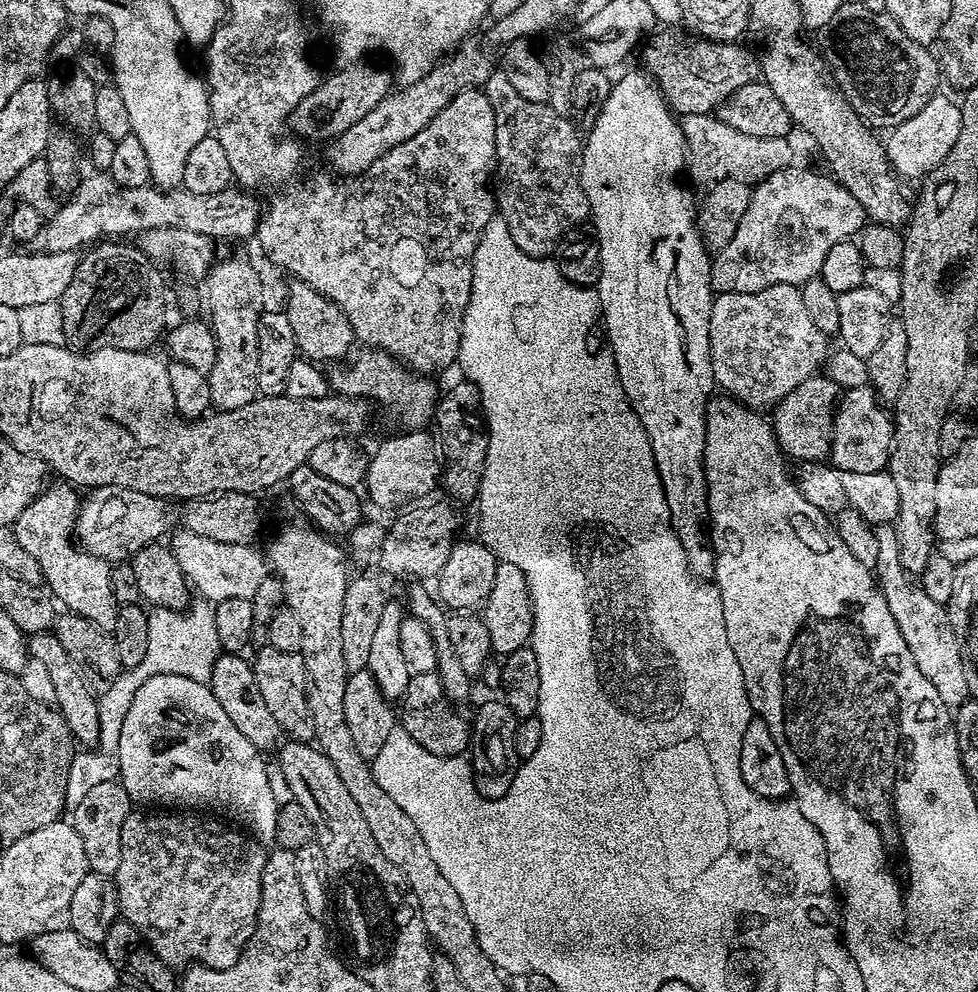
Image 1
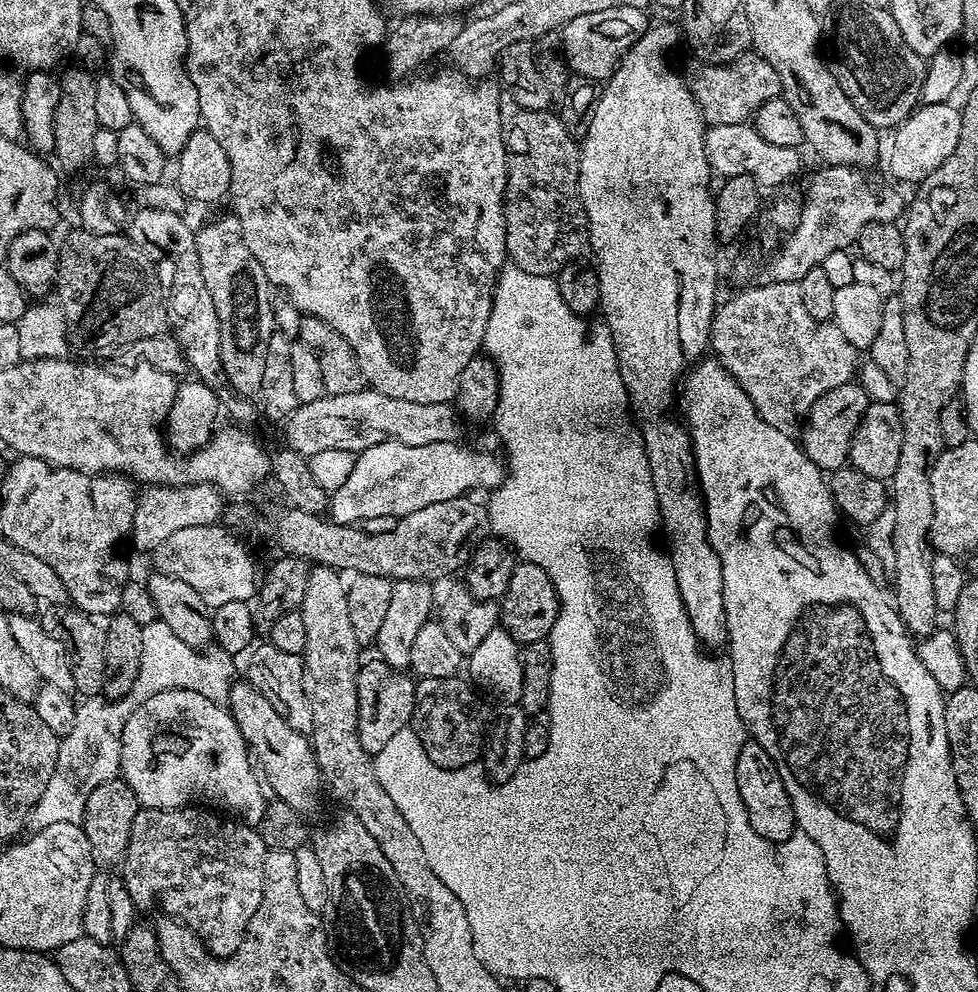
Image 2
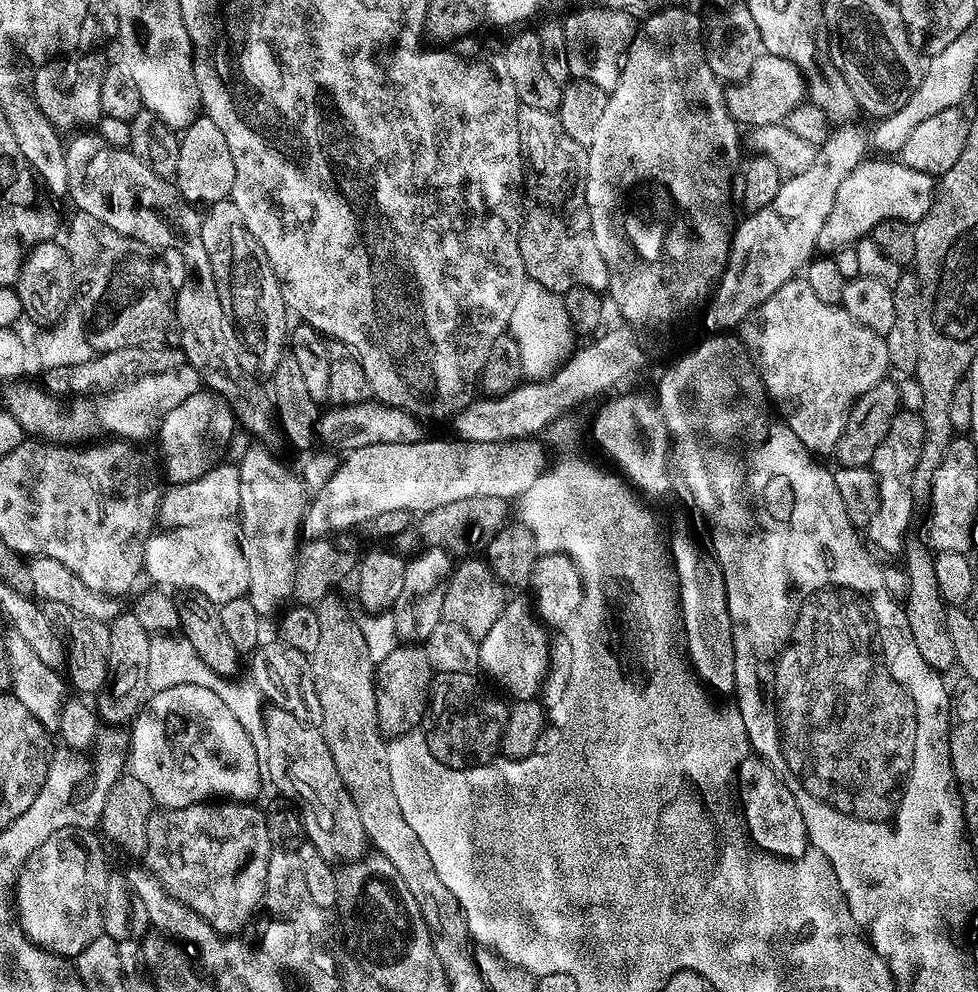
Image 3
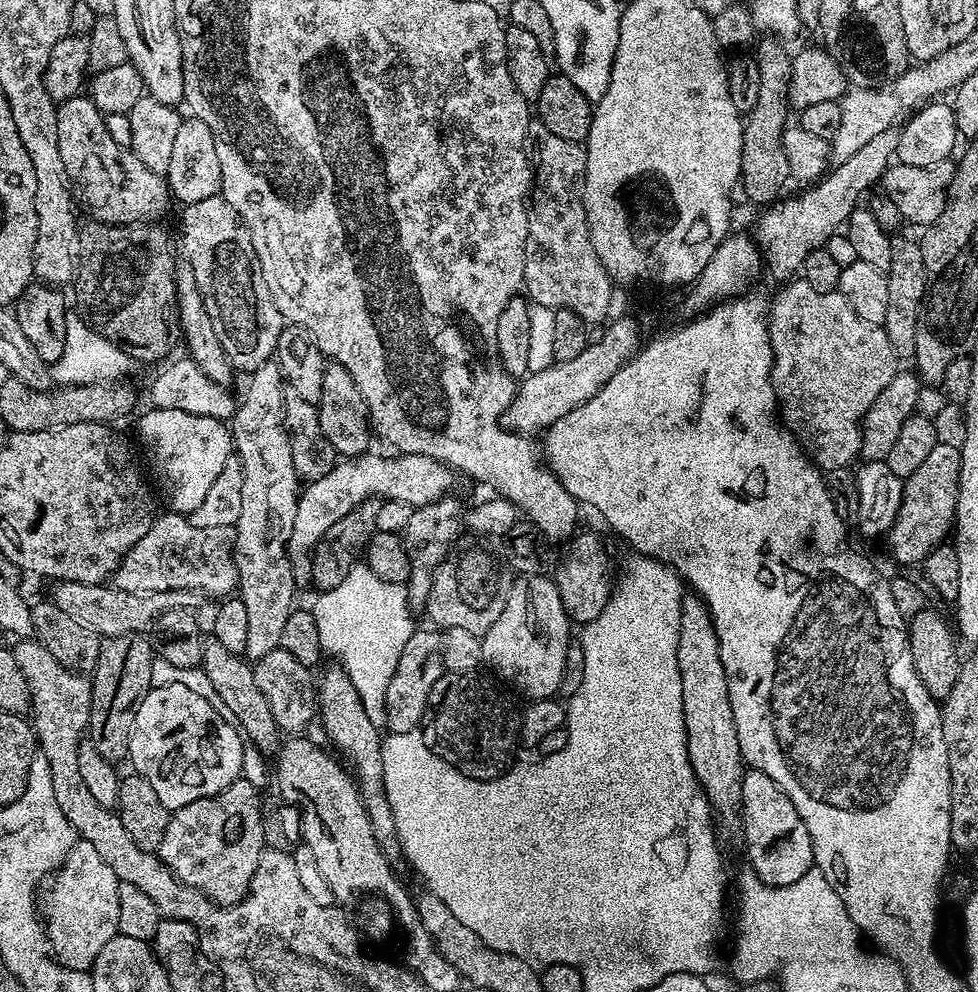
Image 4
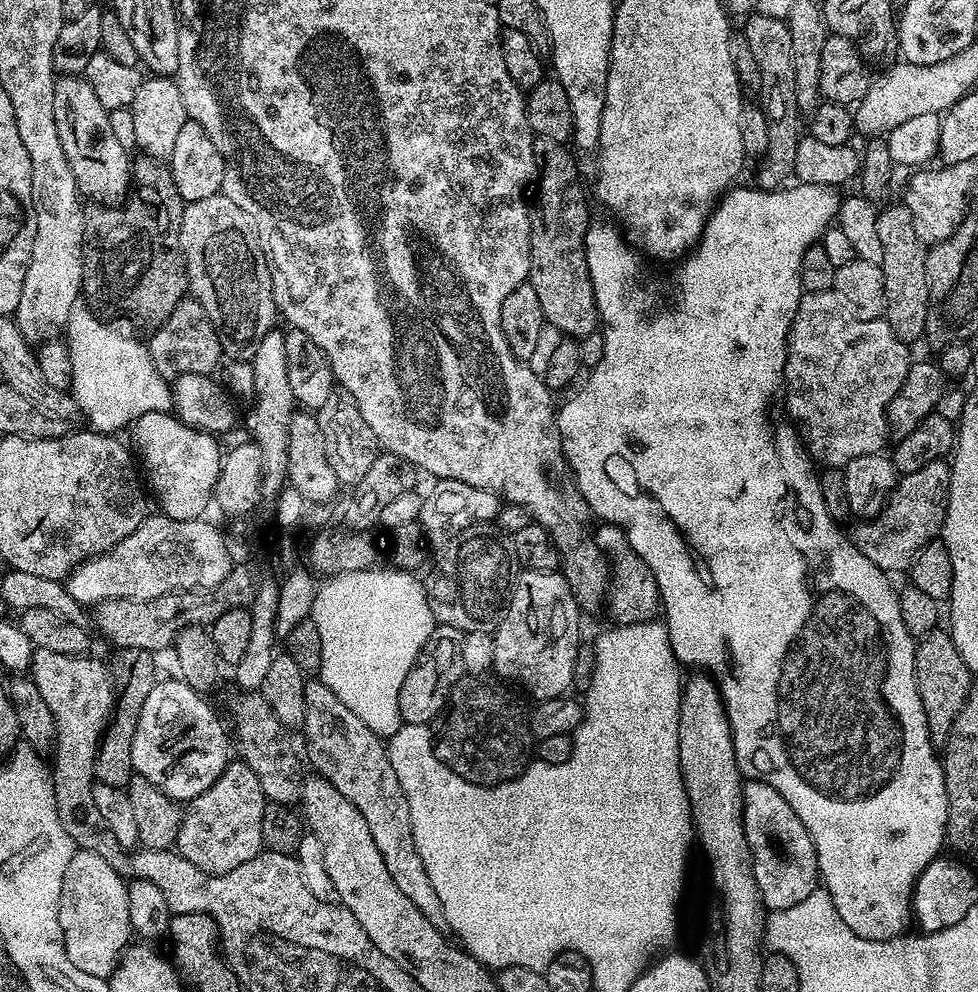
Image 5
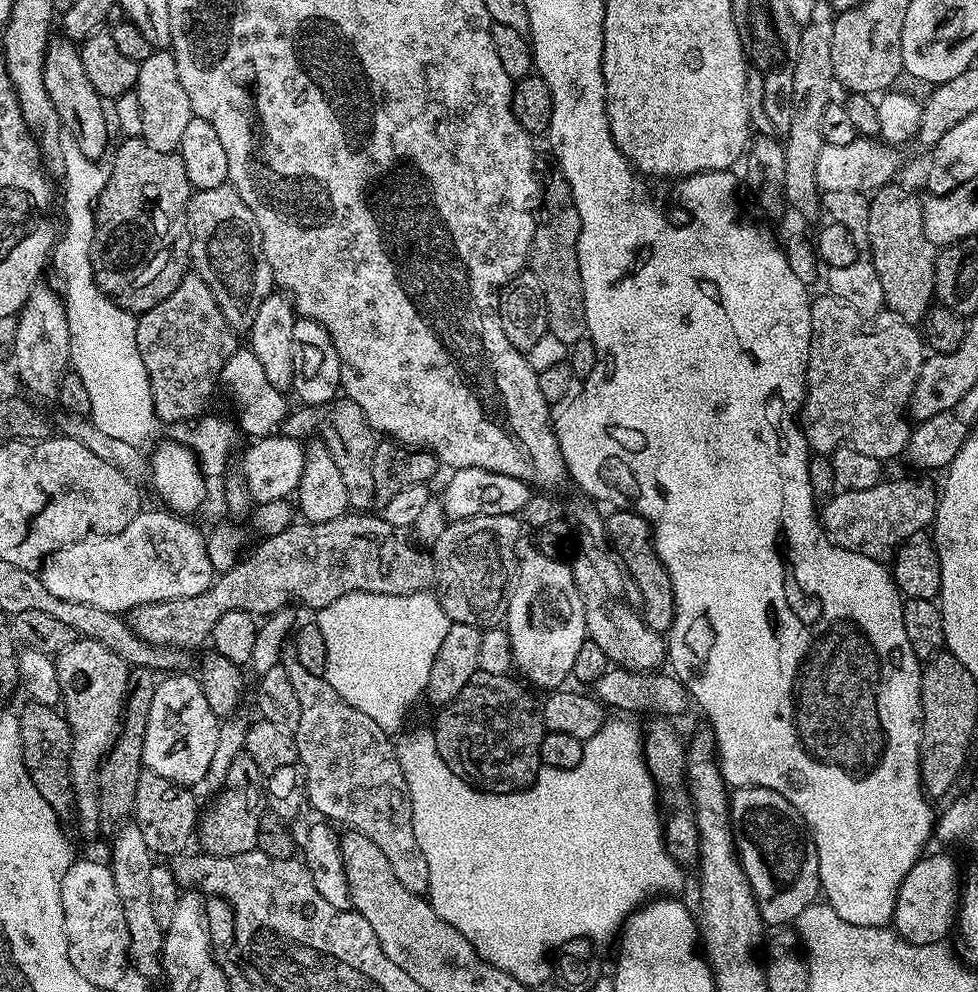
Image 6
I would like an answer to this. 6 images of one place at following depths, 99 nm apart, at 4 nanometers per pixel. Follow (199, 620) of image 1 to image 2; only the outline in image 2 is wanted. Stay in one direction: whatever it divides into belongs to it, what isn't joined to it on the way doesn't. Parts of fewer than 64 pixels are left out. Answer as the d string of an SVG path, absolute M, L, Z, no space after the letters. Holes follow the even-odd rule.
M156 619L154 622L142 627L142 666L138 670L138 678L117 700L107 700L104 694L97 694L81 699L76 709L76 721L70 730L60 741L58 750L58 762L52 775L53 785L72 784L72 809L64 812L64 800L50 790L42 794L38 805L38 816L40 812L40 828L51 824L57 824L65 816L72 824L80 824L84 819L86 798L102 782L110 782L120 776L120 763L122 762L122 730L126 730L126 722L130 714L146 698L150 698L159 692L165 692L171 688L182 690L194 690L206 698L217 702L224 702L228 699L228 692L233 686L234 675L232 676L233 657L229 653L219 650L201 650L191 648L166 622Z

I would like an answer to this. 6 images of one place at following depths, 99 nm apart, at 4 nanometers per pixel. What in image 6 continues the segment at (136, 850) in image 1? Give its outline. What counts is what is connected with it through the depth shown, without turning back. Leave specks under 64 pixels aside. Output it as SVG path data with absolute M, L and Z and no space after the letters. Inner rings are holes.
M241 754L230 762L230 770L226 775L223 788L217 792L211 801L212 809L203 813L202 823L198 828L198 844L210 856L233 856L246 854L256 848L258 838L258 822L266 811L264 784L258 774L258 765L254 758Z

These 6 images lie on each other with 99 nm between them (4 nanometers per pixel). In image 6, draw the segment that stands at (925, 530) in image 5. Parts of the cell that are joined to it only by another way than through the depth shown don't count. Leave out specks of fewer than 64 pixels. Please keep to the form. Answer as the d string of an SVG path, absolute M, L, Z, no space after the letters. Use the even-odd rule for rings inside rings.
M881 479L870 490L840 490L823 501L820 523L835 544L866 558L884 562L895 553L910 534L925 531L935 521L937 489L920 480Z

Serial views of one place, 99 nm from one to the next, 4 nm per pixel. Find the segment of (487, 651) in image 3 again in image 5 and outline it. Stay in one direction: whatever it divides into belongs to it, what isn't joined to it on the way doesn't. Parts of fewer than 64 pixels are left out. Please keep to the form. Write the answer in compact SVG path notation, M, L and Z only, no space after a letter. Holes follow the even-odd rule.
M524 570L521 573L521 576L519 573L515 577L508 603L500 617L500 623L494 629L492 668L495 675L505 681L520 680L521 686L533 696L533 701L539 702L555 696L563 696L571 689L568 687L573 687L574 658L577 648L582 643L582 637L580 637L582 613L575 600L566 595L564 577L559 571L534 572Z

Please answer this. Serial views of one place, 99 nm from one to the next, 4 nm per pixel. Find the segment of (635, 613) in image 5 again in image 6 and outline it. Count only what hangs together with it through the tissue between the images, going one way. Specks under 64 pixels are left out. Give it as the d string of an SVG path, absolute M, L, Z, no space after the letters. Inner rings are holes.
M612 510L607 513L604 525L608 531L608 539L612 547L620 555L624 567L628 569L636 585L640 588L642 615L650 630L661 634L667 633L674 622L674 590L670 586L670 578L666 568L656 556L656 548L652 545L652 529L648 527L639 514L627 510Z

